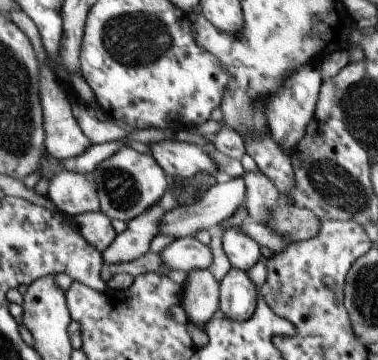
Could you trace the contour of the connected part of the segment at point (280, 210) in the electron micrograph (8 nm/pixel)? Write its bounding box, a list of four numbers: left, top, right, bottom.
[265,197,320,243]

